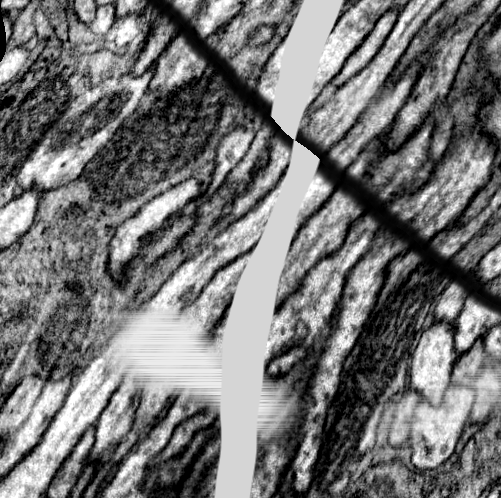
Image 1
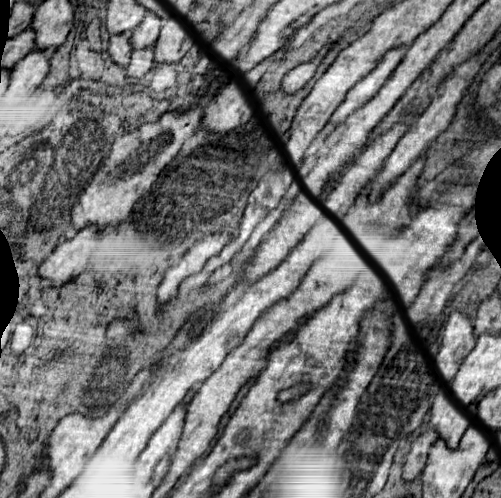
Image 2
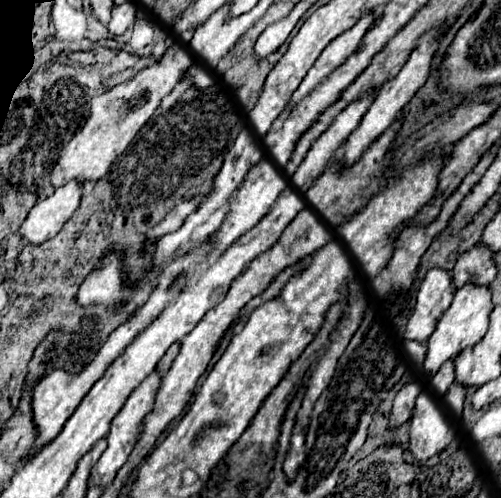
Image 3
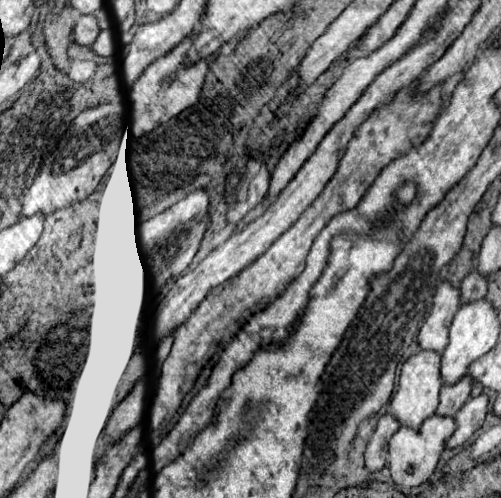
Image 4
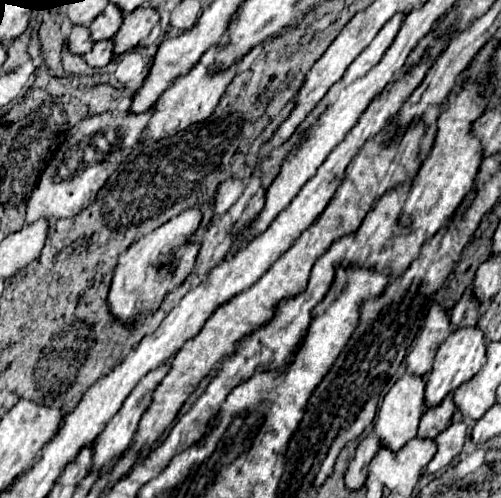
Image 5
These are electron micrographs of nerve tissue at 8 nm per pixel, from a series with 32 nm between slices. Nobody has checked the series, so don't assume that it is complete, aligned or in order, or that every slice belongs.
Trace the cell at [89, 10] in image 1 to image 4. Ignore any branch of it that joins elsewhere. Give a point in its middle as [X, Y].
[85, 33]

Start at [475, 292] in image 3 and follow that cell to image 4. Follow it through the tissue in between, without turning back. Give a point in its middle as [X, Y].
[475, 331]

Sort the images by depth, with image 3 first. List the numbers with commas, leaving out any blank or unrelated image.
3, 2, 1, 5, 4

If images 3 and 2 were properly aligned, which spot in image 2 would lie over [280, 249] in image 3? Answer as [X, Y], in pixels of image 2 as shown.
[299, 293]

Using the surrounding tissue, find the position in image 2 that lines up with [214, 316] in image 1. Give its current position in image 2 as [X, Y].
[262, 361]

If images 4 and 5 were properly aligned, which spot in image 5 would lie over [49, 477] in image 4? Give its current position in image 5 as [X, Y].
[36, 489]

